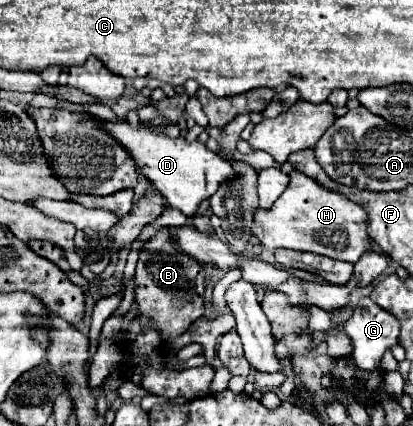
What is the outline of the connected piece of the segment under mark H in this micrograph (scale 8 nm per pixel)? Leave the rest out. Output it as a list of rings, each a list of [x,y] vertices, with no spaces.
[[[295,170],[287,190],[277,198],[271,210],[257,210],[253,236],[267,248],[289,248],[313,252],[335,260],[355,264],[361,254],[371,252],[371,238],[367,234],[367,212],[339,192],[325,190],[307,174]]]

